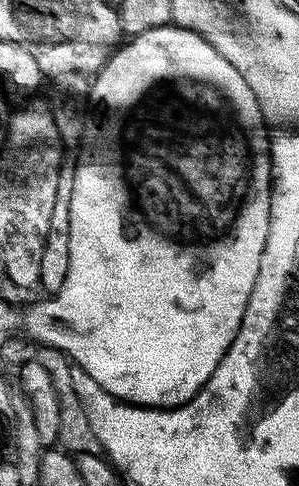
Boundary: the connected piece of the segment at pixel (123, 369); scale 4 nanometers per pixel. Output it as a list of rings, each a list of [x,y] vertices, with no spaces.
[[[167,26],[158,29],[148,30],[146,33],[127,39],[116,51],[114,51],[105,66],[93,77],[89,85],[88,99],[94,107],[94,125],[90,128],[90,141],[86,144],[86,153],[82,156],[82,161],[77,161],[75,170],[75,186],[72,189],[71,198],[71,229],[69,231],[69,267],[67,281],[64,282],[63,289],[52,298],[43,298],[34,303],[26,312],[24,318],[24,330],[34,340],[50,348],[59,348],[62,352],[67,352],[74,359],[73,363],[82,368],[90,377],[96,381],[108,394],[112,394],[117,400],[127,404],[141,406],[143,408],[160,408],[169,410],[180,408],[187,404],[194,396],[197,396],[202,387],[212,378],[216,366],[224,358],[224,354],[232,346],[236,334],[242,325],[242,319],[246,313],[248,298],[252,294],[252,286],[256,286],[256,278],[260,274],[260,258],[264,254],[264,246],[268,242],[268,230],[270,229],[270,190],[272,187],[272,173],[270,170],[270,133],[266,127],[266,122],[262,118],[262,111],[256,102],[256,94],[252,94],[252,86],[240,78],[236,66],[224,58],[210,43],[200,34],[189,32],[187,28],[177,26]]]

